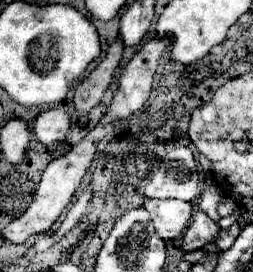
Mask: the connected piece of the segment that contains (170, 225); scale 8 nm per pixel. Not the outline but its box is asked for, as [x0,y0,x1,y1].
[144,200,192,240]

